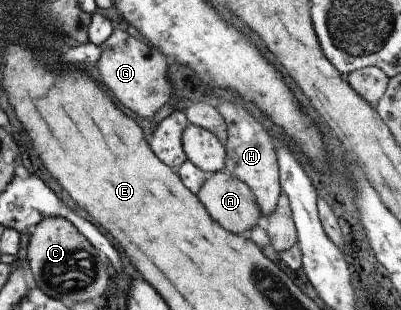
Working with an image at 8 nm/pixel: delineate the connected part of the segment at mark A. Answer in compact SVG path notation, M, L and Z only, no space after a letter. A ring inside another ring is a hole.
M227 171L210 174L203 182L197 197L212 218L231 233L247 235L252 228L263 223L262 211L251 188L242 179Z

